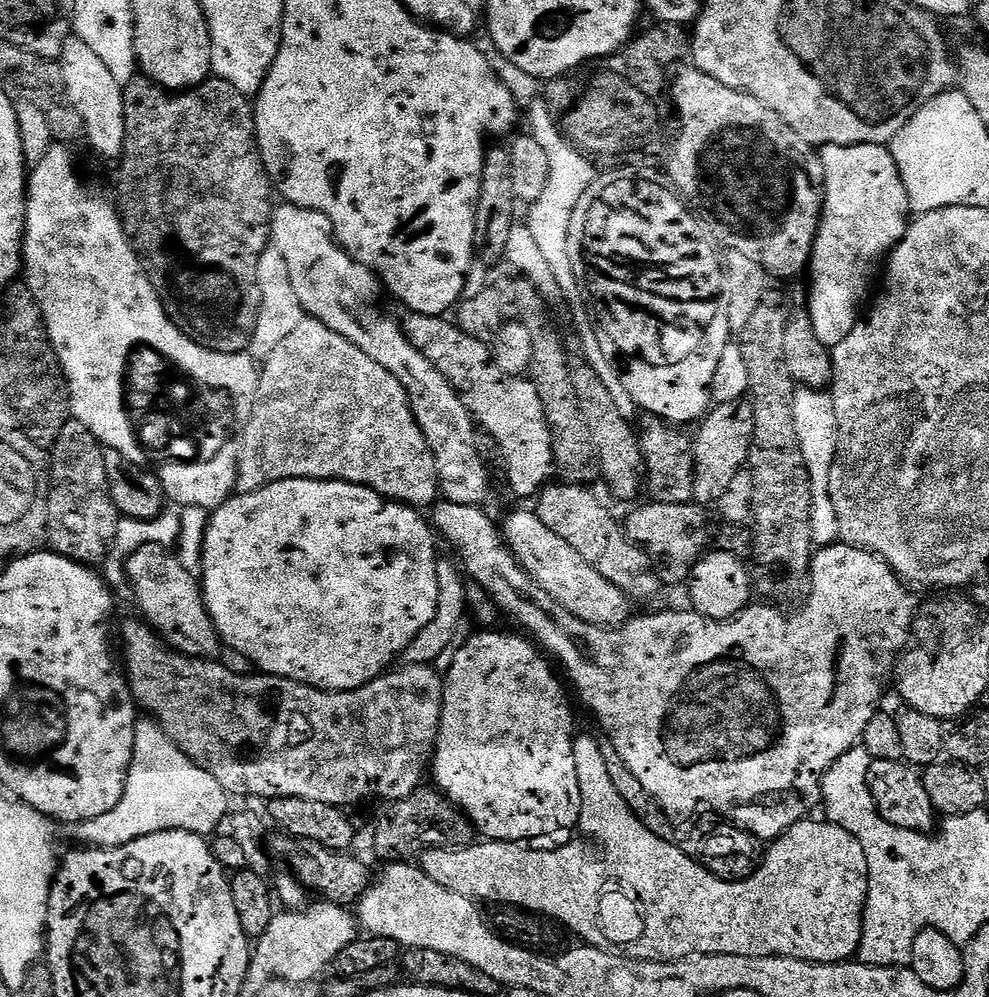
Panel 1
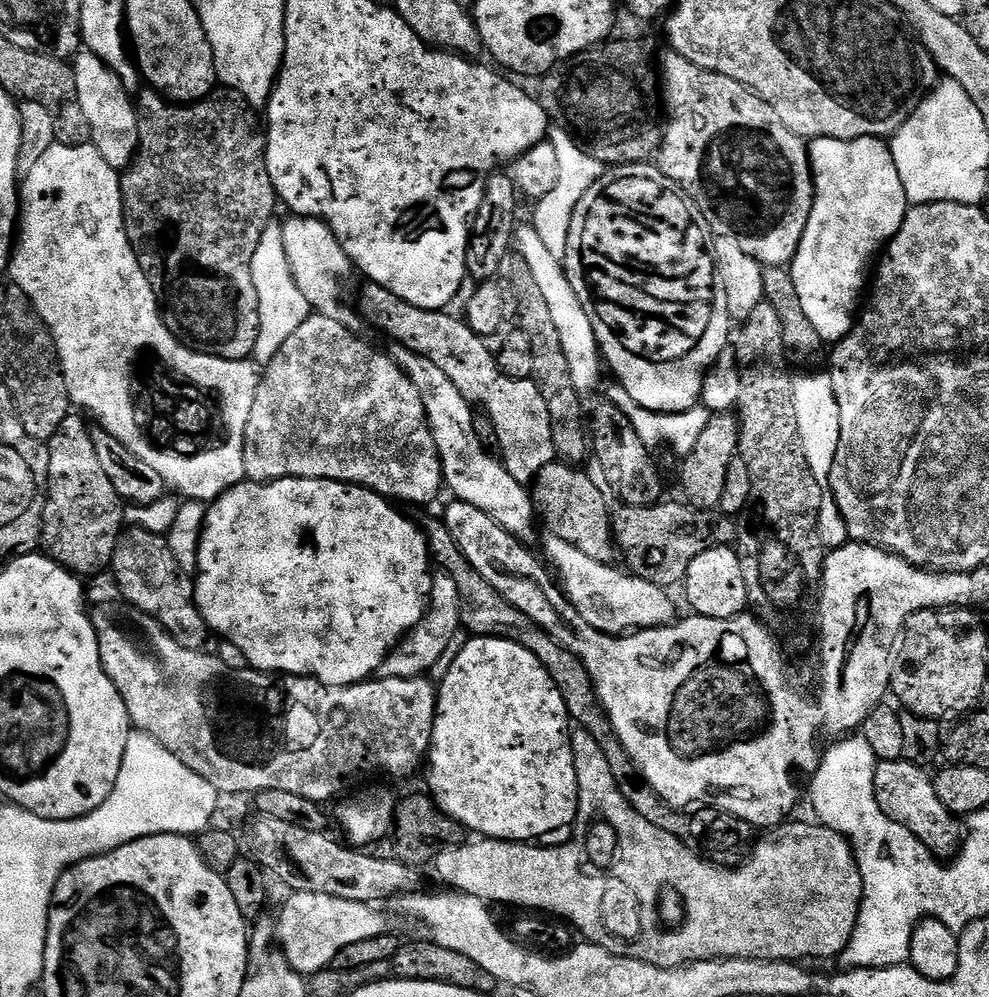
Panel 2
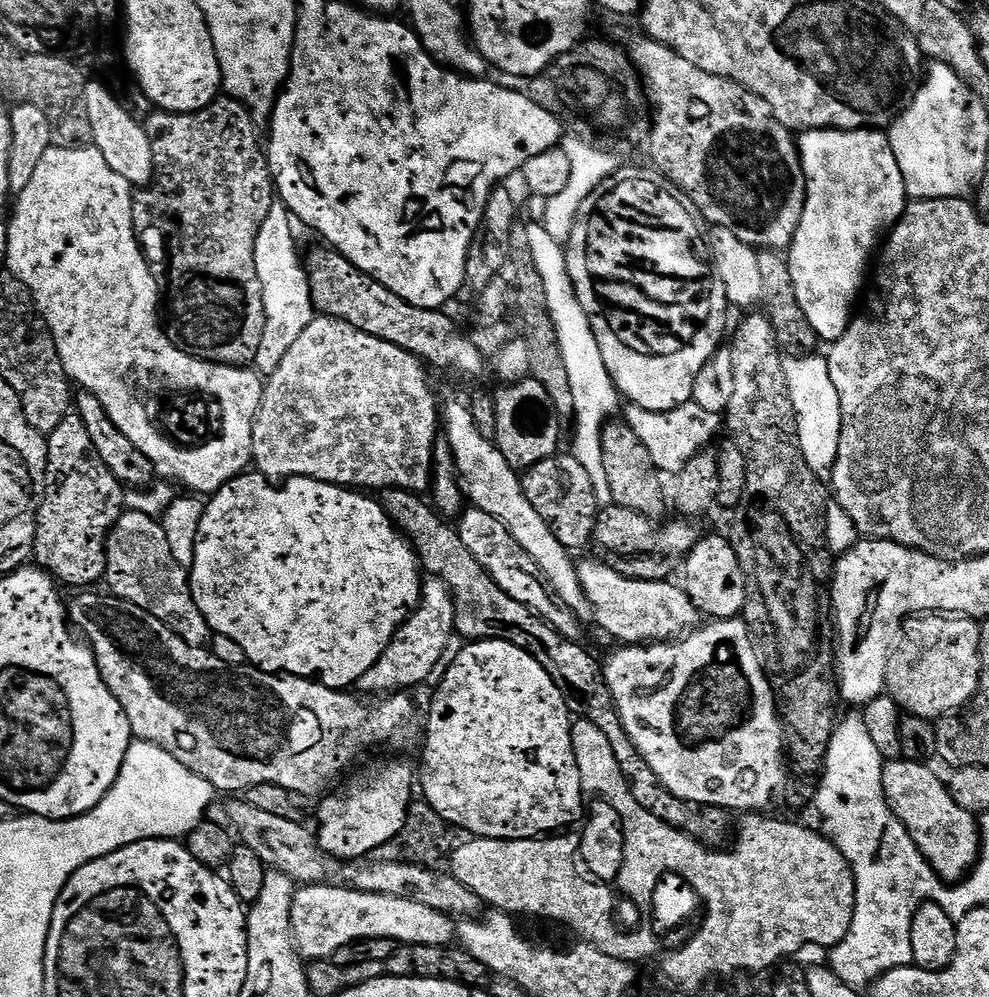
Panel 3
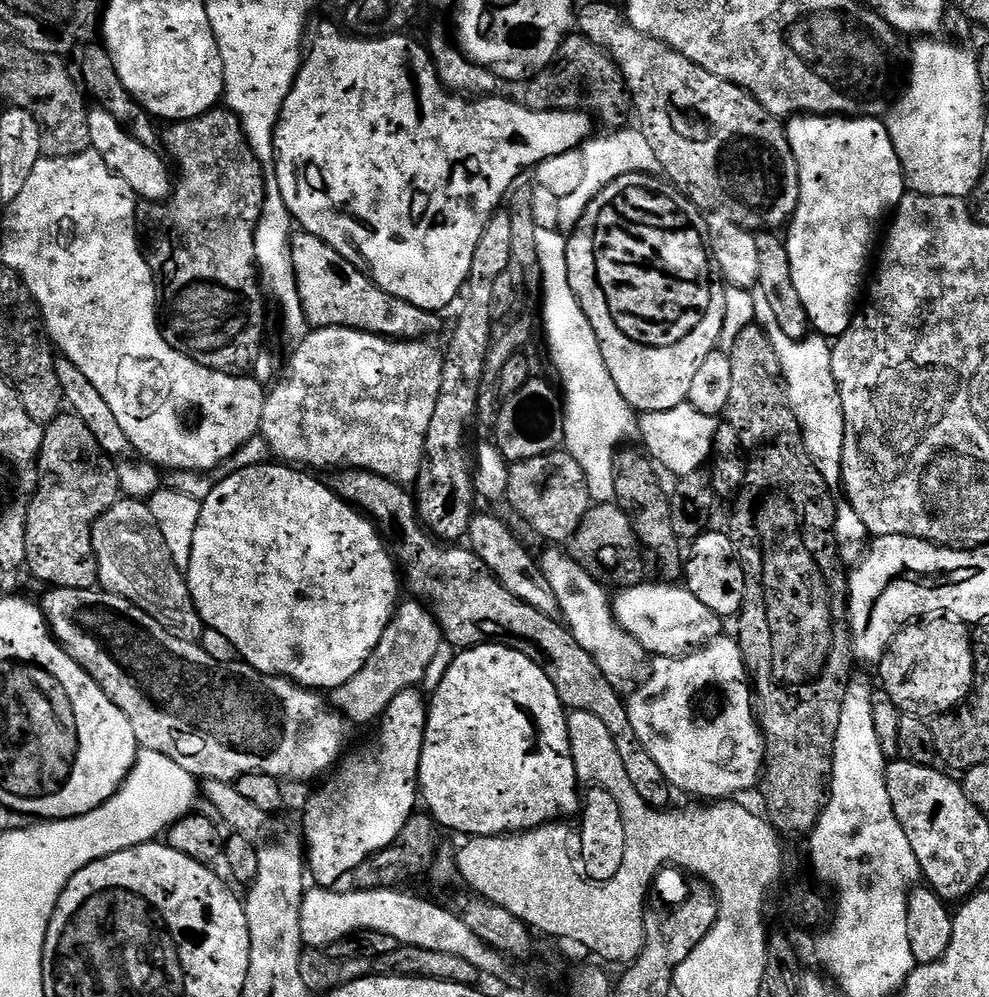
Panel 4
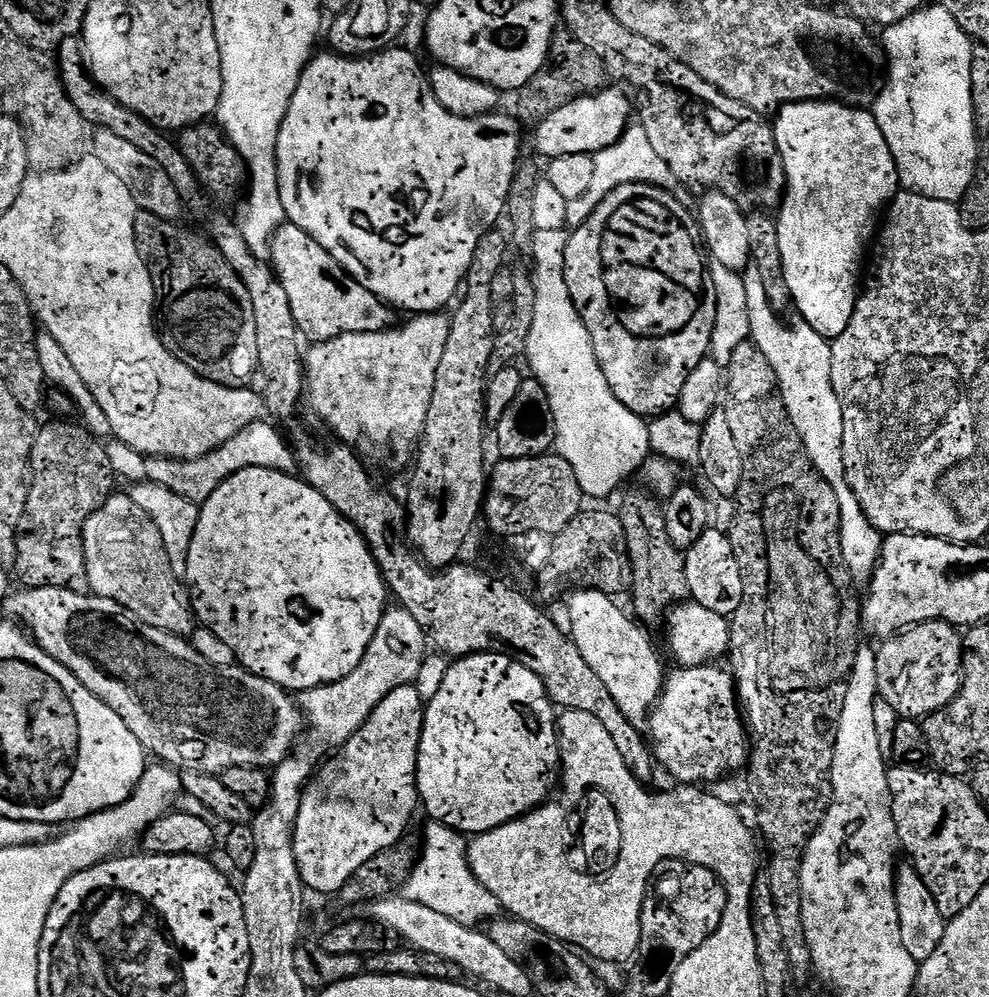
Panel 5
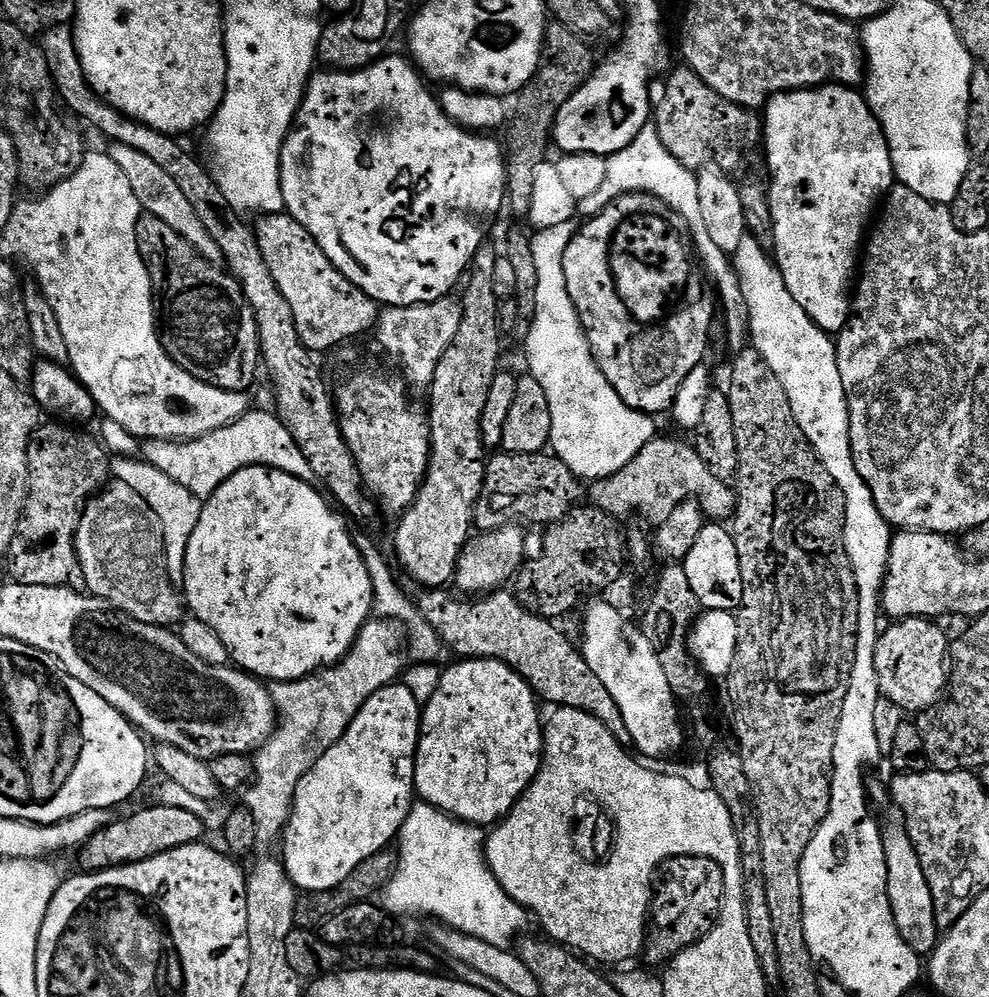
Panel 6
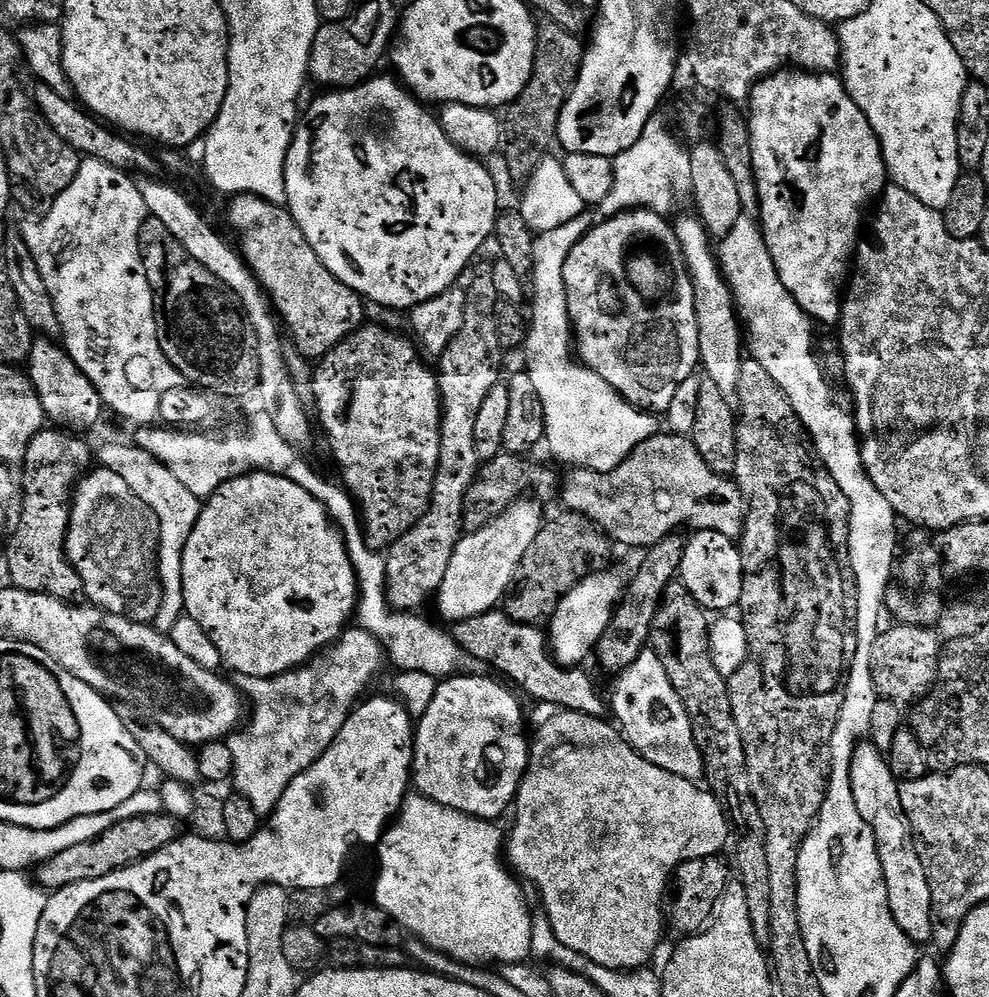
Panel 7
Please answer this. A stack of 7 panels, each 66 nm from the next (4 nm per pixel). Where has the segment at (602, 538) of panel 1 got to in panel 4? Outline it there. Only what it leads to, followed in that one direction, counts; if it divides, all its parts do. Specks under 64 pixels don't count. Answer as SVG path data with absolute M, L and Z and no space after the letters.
M567 450L547 452L538 458L515 461L508 469L509 504L542 539L556 546L564 546L578 530L582 518L588 513L590 497L588 479L582 466Z

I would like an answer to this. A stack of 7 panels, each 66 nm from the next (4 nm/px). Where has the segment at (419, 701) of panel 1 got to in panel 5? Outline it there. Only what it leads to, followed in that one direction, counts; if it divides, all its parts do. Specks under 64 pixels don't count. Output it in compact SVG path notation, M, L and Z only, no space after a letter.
M54 586L21 587L19 591L9 591L3 597L5 610L17 616L15 619L27 629L40 649L50 654L50 658L62 662L62 666L74 673L90 694L106 702L106 706L130 726L130 734L138 738L145 753L152 755L153 752L157 761L168 766L181 764L179 767L184 770L213 774L234 766L272 770L297 743L302 732L300 705L274 682L239 666L223 668L206 662L185 637L142 622L138 614L110 598Z

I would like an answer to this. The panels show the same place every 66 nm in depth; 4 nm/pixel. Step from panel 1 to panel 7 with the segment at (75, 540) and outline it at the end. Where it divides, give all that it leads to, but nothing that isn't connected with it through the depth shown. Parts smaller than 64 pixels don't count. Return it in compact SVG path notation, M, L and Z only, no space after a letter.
M56 426L45 427L33 438L26 450L24 498L18 509L20 521L8 540L11 587L34 594L46 594L77 606L83 605L86 597L82 578L78 578L78 570L74 570L68 561L66 538L74 489L94 464L94 448L92 452L91 446L84 440L87 439Z

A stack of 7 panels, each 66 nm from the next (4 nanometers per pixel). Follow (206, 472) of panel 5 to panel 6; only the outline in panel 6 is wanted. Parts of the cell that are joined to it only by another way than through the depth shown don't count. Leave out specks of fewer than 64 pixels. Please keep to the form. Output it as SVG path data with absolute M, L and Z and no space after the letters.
M249 410L242 418L225 428L214 430L197 440L144 440L141 443L141 459L162 470L178 486L186 486L190 494L207 498L213 496L238 470L253 468L259 464L263 468L277 468L302 482L312 484L316 479L314 470L310 470L310 462L306 462L306 454L298 450L298 442L290 434L290 430L280 421L275 411L256 412Z

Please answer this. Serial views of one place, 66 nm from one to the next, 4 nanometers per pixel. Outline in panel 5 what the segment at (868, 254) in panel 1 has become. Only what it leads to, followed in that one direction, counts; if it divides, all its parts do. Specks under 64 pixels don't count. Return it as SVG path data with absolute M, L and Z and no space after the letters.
M803 100L786 104L775 113L774 127L788 183L776 220L784 285L792 295L795 311L800 311L799 319L831 342L850 326L862 284L859 260L864 256L868 239L870 244L877 235L882 213L901 191L900 175L894 154L886 146L886 134L882 134L882 126L878 126L875 115L867 107L842 104L838 100Z

